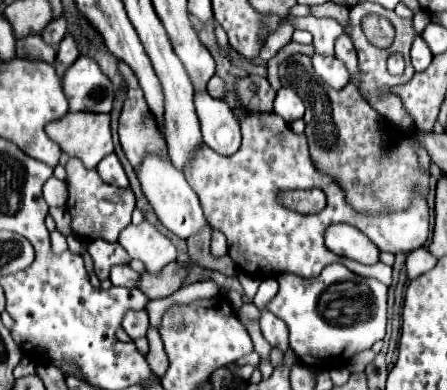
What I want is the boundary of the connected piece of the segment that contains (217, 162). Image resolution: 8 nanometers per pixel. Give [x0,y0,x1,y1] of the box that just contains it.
[184,106,430,286]

